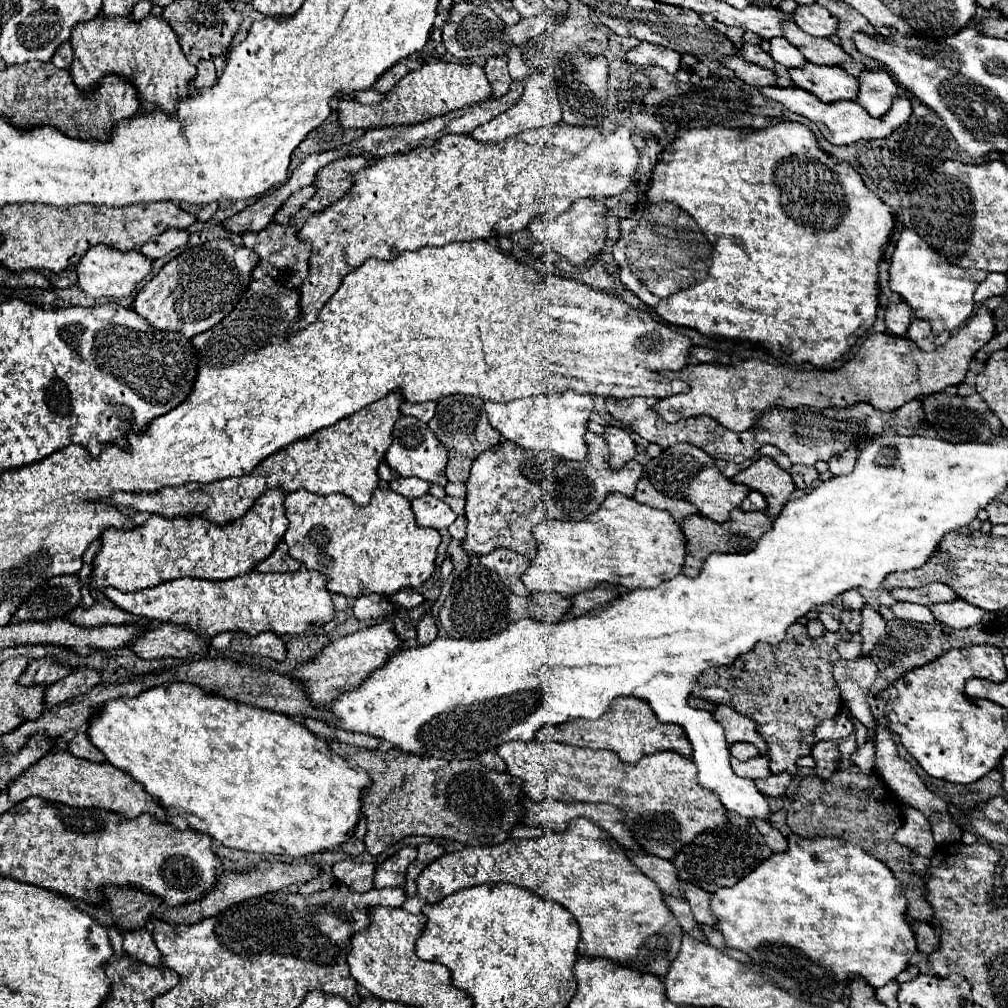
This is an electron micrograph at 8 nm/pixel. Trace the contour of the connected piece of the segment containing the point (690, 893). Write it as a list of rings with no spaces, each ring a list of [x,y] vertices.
[[[680,881],[680,887],[684,891],[686,901],[692,907],[694,919],[698,923],[704,923],[704,925],[714,925],[716,919],[712,919],[712,913],[710,913],[710,893],[706,893],[704,889],[692,885],[690,881]]]

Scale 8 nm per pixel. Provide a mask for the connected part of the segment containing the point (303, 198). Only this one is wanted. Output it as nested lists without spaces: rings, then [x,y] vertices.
[[[304,187],[304,189],[298,189],[282,207],[280,207],[280,211],[274,215],[274,221],[276,223],[280,223],[280,225],[288,225],[288,221],[302,209],[302,205],[314,195],[314,189],[316,187]]]

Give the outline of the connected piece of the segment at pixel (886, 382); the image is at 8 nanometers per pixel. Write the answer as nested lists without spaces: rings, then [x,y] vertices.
[[[978,307],[976,313],[952,333],[958,335],[952,335],[950,341],[946,341],[932,353],[922,351],[908,337],[874,333],[862,343],[854,359],[832,371],[798,371],[790,369],[788,365],[772,365],[760,359],[748,359],[740,365],[688,365],[680,371],[666,371],[664,377],[690,381],[690,391],[660,399],[656,411],[668,423],[676,423],[686,417],[708,415],[730,431],[750,429],[758,413],[770,407],[848,407],[852,403],[864,401],[880,411],[894,411],[904,403],[918,399],[920,395],[928,397],[950,385],[960,385],[966,377],[970,361],[974,359],[974,353],[982,349],[982,345],[986,345],[990,337],[994,337],[996,317],[988,307]]]

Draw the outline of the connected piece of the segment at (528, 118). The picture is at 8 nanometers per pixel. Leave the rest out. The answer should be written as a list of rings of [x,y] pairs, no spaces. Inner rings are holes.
[[[538,71],[534,75],[528,75],[522,79],[524,93],[518,99],[516,105],[512,105],[506,113],[498,115],[496,119],[488,121],[486,125],[480,125],[472,131],[472,137],[478,141],[502,141],[506,137],[512,137],[524,129],[536,129],[536,127],[546,127],[546,125],[558,125],[562,121],[562,109],[558,101],[558,87],[554,77],[548,71]]]

